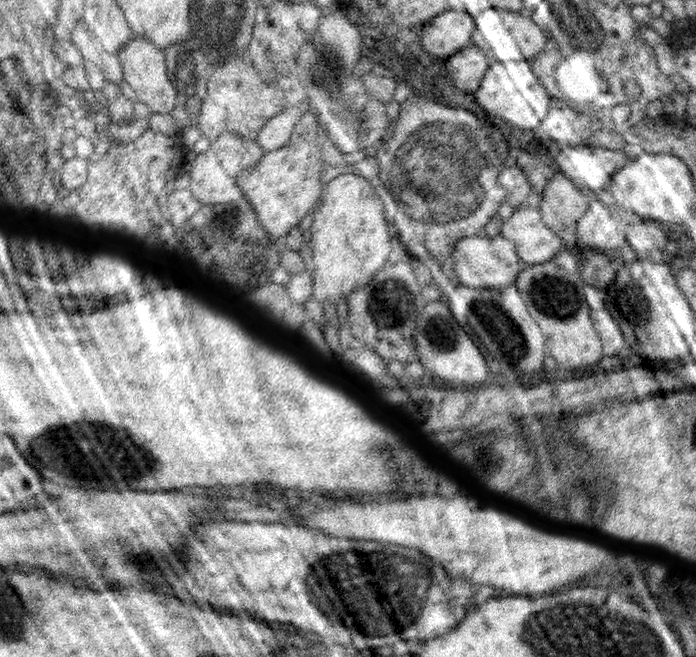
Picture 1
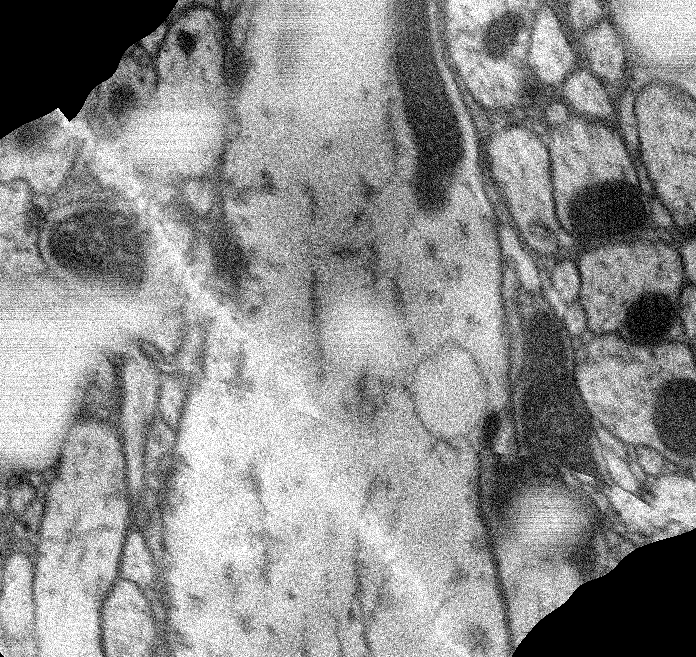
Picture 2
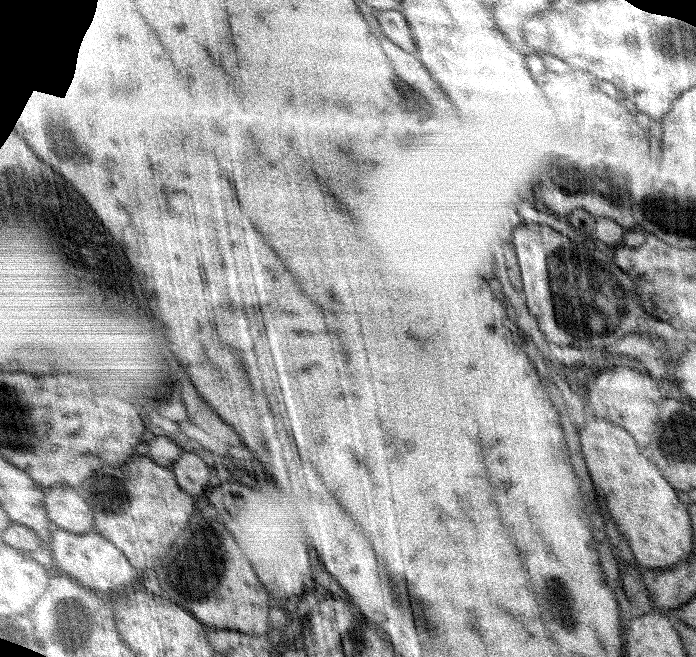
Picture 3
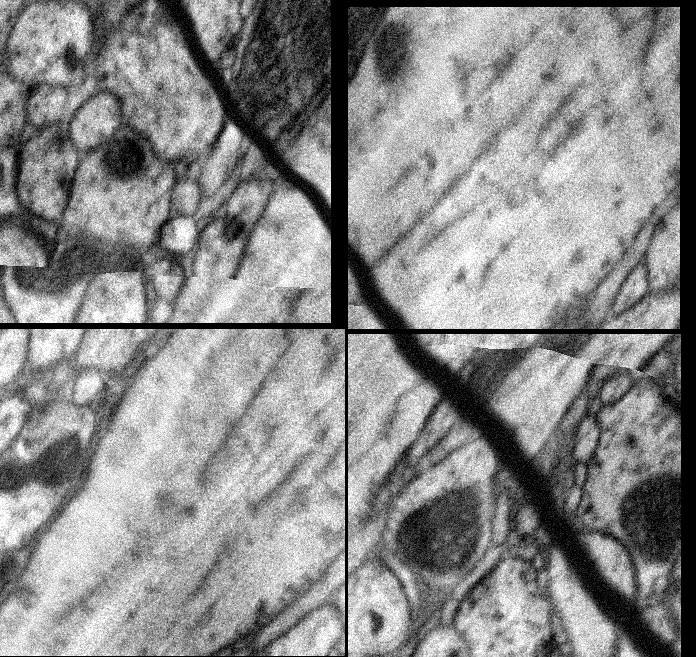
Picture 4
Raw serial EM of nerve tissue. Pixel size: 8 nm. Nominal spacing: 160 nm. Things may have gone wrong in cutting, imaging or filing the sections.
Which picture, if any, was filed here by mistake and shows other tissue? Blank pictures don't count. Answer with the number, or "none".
1

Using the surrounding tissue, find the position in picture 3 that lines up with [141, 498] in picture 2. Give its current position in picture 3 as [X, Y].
[428, 78]

